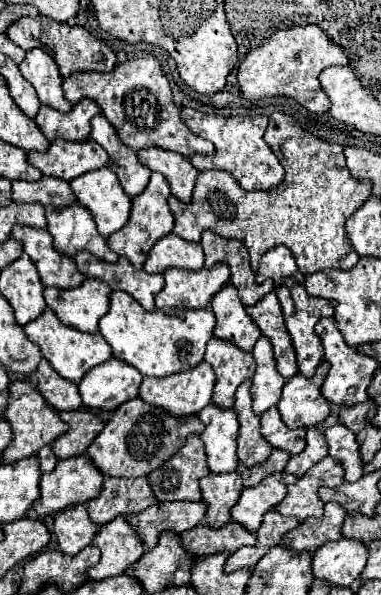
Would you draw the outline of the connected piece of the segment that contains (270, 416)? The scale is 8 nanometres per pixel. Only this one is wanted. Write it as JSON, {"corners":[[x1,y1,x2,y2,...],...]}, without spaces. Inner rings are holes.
{"corners":[[275,406,261,414,261,436,273,448,287,450,289,454,299,454,305,448,305,428,289,430]]}

